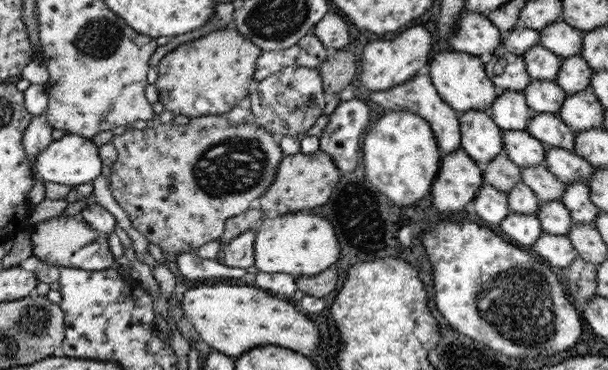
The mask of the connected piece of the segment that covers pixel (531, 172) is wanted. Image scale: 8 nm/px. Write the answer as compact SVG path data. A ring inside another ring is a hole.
M543 165L519 167L519 180L536 194L540 202L561 200L564 184L559 182Z

